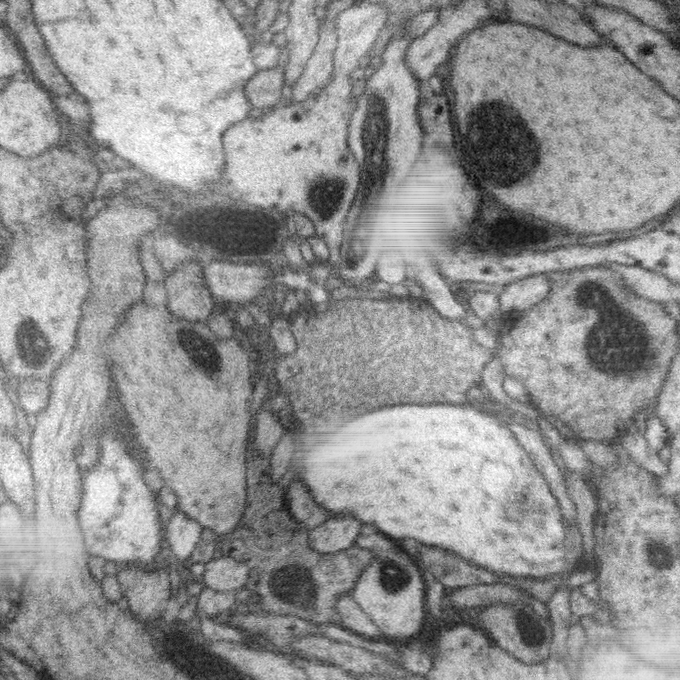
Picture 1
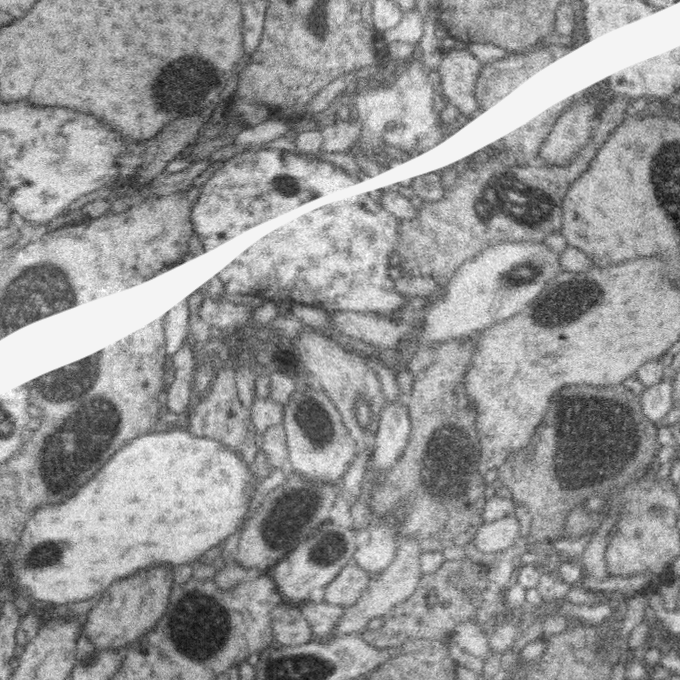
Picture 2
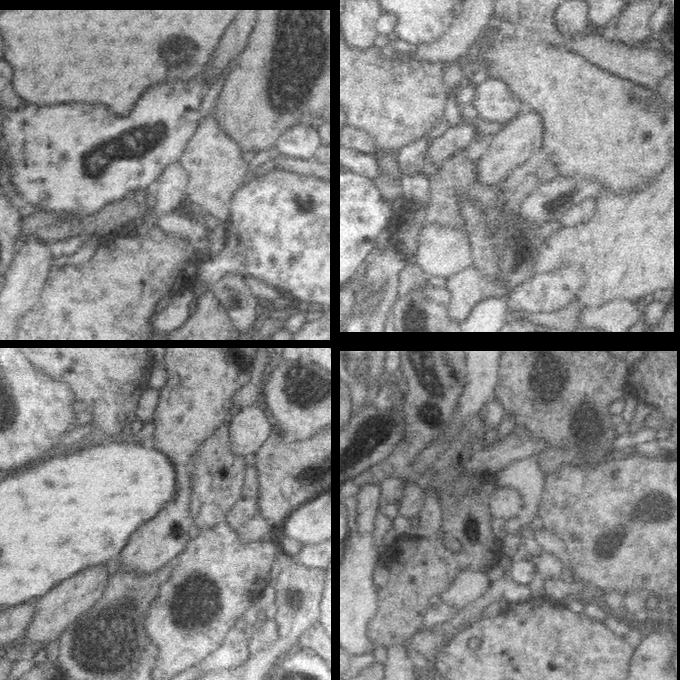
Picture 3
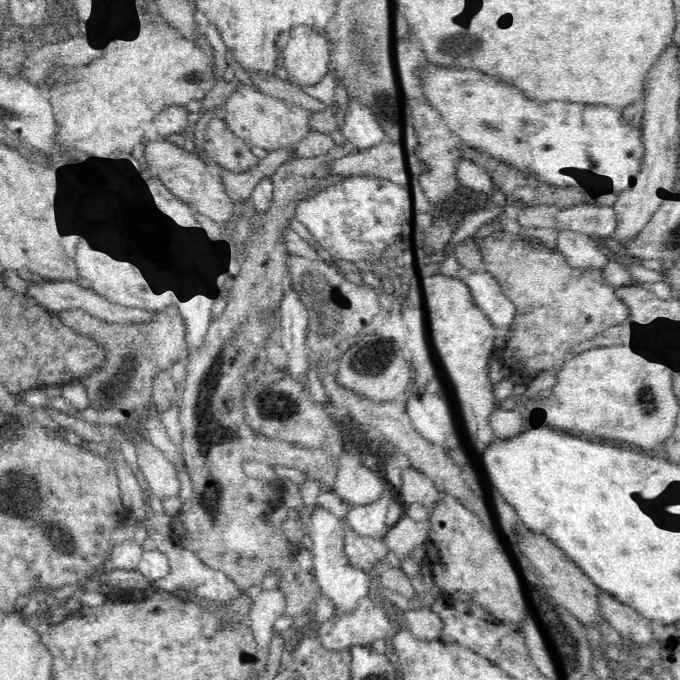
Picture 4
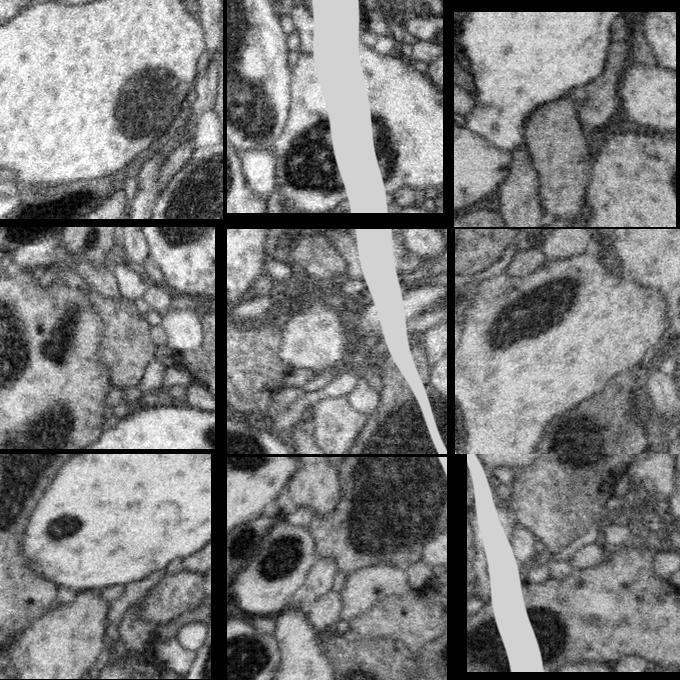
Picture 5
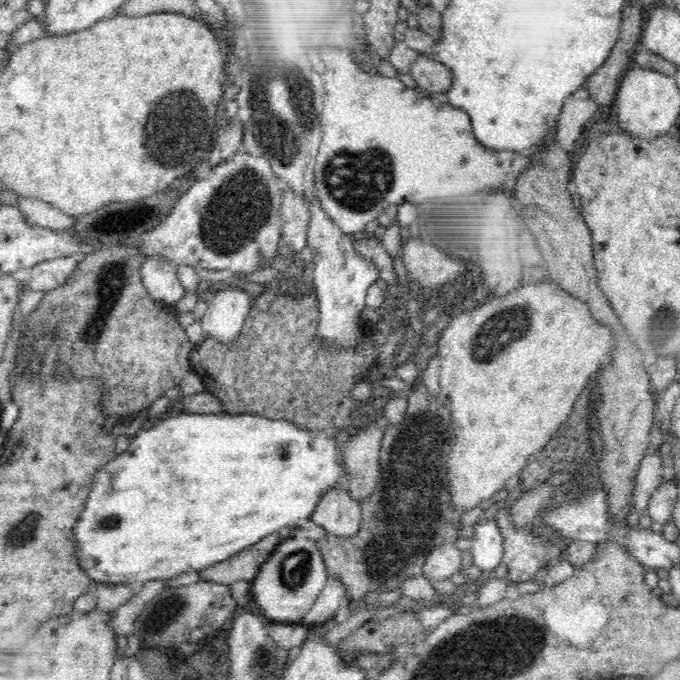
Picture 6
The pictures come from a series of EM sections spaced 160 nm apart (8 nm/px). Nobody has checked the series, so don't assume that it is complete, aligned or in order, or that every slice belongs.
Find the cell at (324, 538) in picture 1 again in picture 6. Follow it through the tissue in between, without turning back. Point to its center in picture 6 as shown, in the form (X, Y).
(336, 513)

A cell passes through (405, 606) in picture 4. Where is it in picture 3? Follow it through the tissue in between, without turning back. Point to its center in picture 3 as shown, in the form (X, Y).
(351, 602)

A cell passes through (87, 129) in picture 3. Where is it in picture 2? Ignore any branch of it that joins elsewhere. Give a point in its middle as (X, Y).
(52, 156)

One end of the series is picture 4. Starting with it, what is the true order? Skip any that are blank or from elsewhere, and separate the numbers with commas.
4, 3, 2, 5, 6, 1

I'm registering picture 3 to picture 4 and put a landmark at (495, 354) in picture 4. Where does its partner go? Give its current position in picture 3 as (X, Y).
(152, 370)

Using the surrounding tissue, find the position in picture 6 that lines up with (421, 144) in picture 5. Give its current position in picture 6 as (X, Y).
(417, 155)

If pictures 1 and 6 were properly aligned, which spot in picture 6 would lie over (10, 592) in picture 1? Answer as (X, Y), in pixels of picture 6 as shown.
(660, 582)

